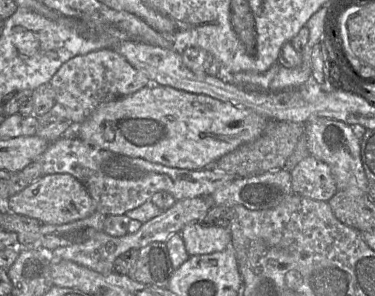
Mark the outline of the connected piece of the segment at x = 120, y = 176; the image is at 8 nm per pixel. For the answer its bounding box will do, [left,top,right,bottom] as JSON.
[36,135,237,216]

